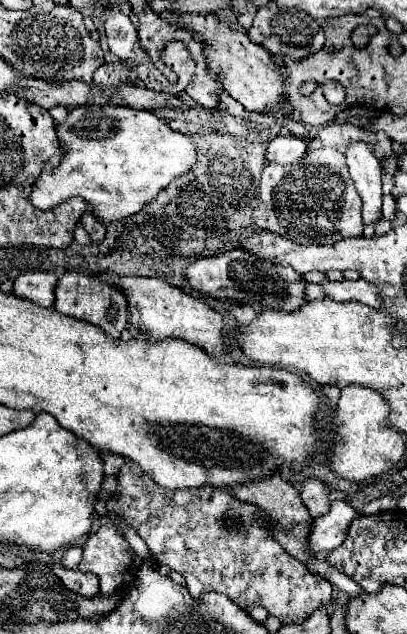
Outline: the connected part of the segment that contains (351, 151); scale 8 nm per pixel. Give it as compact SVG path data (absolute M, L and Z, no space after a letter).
M351 143L345 153L349 175L363 201L363 223L375 223L381 217L381 163L365 143Z

